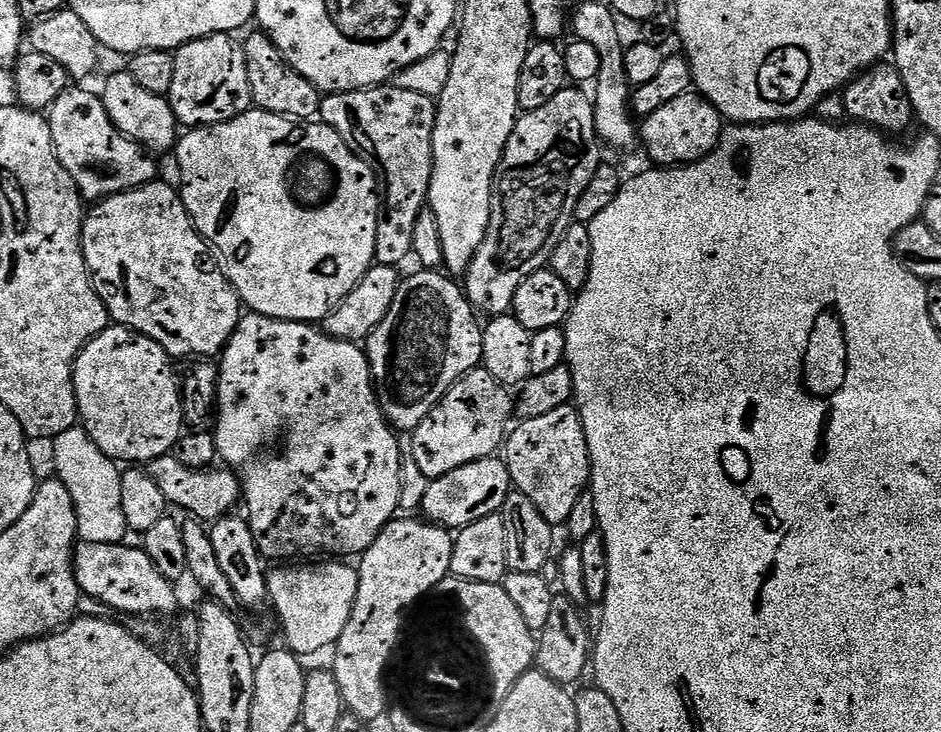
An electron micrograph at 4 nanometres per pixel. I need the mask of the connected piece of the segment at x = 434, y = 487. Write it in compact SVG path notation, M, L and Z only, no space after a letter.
M491 455L485 460L458 466L458 470L450 470L450 474L442 474L437 480L431 481L426 490L422 512L433 524L449 530L459 530L487 516L497 515L511 491L512 479L507 464L503 459Z

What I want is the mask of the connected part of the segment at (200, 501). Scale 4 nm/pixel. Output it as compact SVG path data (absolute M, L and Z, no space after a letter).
M169 454L149 460L146 471L155 485L162 490L162 494L166 494L169 505L176 507L177 504L178 507L185 508L189 517L201 522L215 522L221 516L229 515L235 509L232 507L238 504L242 496L242 484L237 473L220 466L211 470L187 468L182 466L175 456Z

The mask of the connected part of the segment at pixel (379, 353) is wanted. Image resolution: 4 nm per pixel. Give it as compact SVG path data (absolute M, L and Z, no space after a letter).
M416 270L413 276L405 275L396 287L394 302L390 302L386 318L382 318L382 322L378 322L366 338L366 355L376 389L376 401L393 429L401 433L404 431L404 434L418 427L422 418L426 418L432 407L452 389L452 384L461 380L471 368L481 367L484 358L484 329L481 321L476 321L477 313L469 304L461 285L440 274L436 270Z

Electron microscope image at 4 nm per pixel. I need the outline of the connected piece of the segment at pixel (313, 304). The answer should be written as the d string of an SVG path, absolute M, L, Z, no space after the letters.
M261 108L251 110L221 124L210 124L185 131L179 137L174 149L176 164L180 167L178 191L186 210L201 238L212 249L222 274L232 284L232 289L240 295L243 307L257 316L269 316L275 320L302 320L320 322L337 302L346 298L350 290L372 267L376 258L376 222L378 219L378 176L373 165L353 154L342 142L333 128L323 122L301 122L291 116L279 116L273 112L263 112Z

